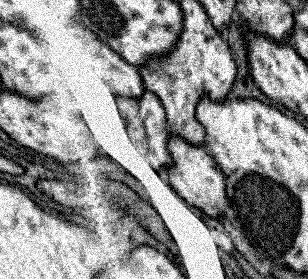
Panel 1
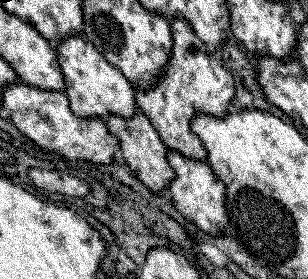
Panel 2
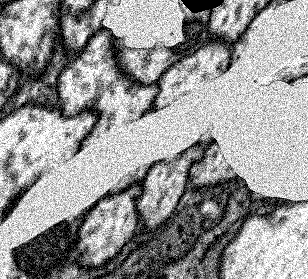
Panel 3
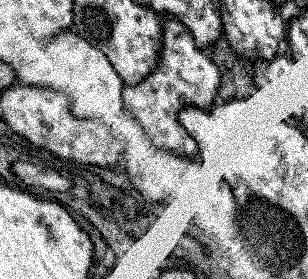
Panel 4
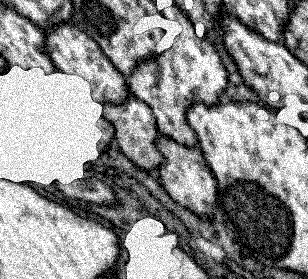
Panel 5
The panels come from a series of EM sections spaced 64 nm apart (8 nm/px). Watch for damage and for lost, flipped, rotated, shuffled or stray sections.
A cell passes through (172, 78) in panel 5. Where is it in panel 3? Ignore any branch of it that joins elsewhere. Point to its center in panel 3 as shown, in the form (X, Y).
(91, 82)

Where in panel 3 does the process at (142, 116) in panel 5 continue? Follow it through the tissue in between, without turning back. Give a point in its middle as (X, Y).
(163, 186)

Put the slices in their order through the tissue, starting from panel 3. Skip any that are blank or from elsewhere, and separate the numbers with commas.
3, 4, 2, 1, 5

